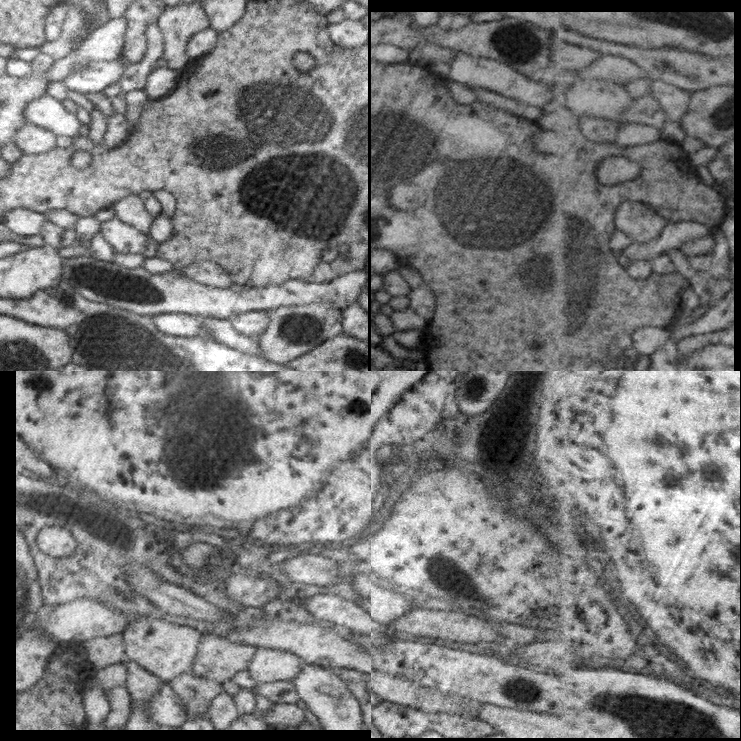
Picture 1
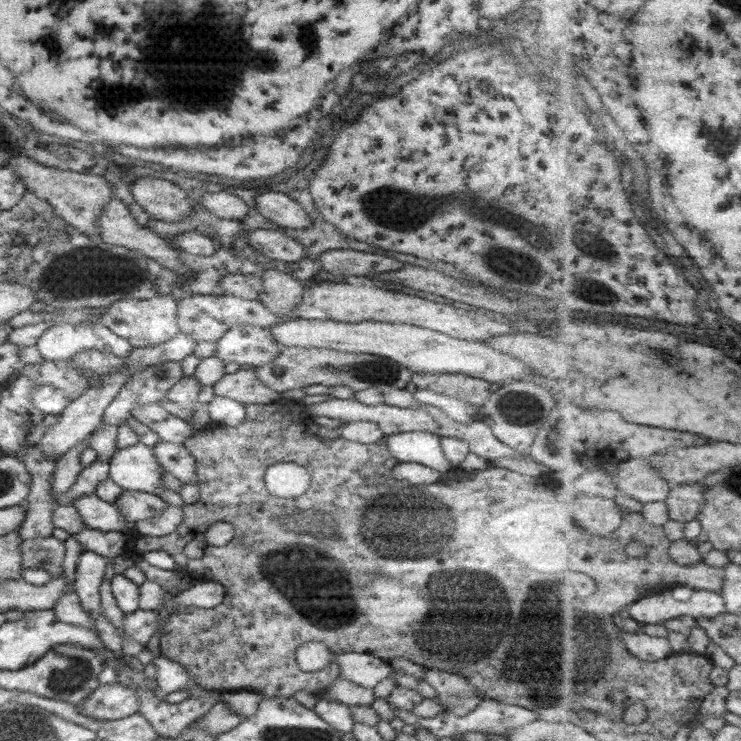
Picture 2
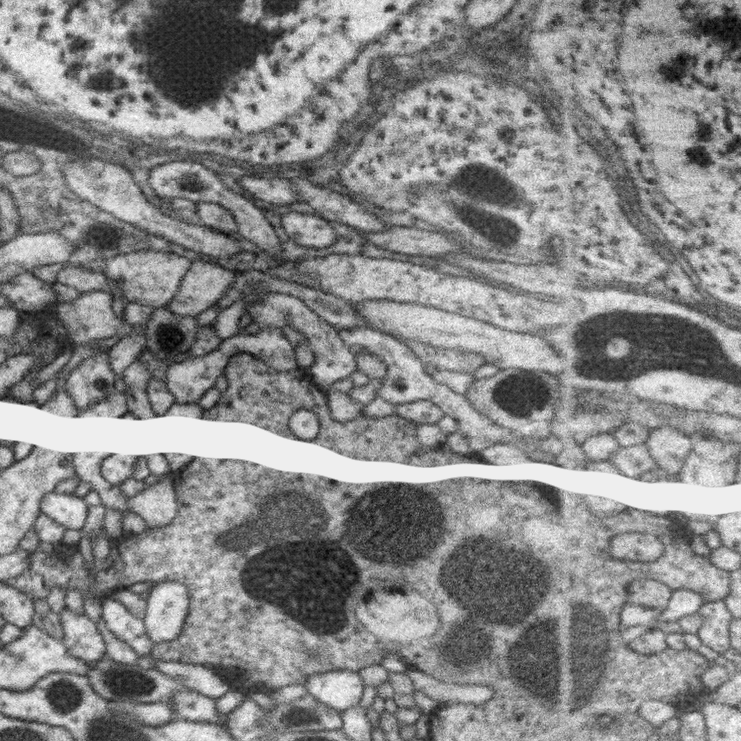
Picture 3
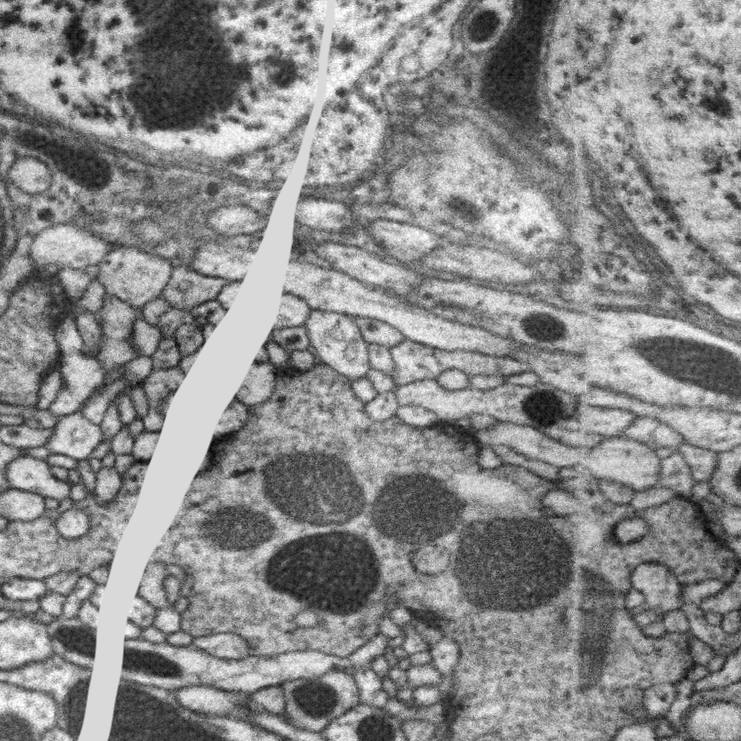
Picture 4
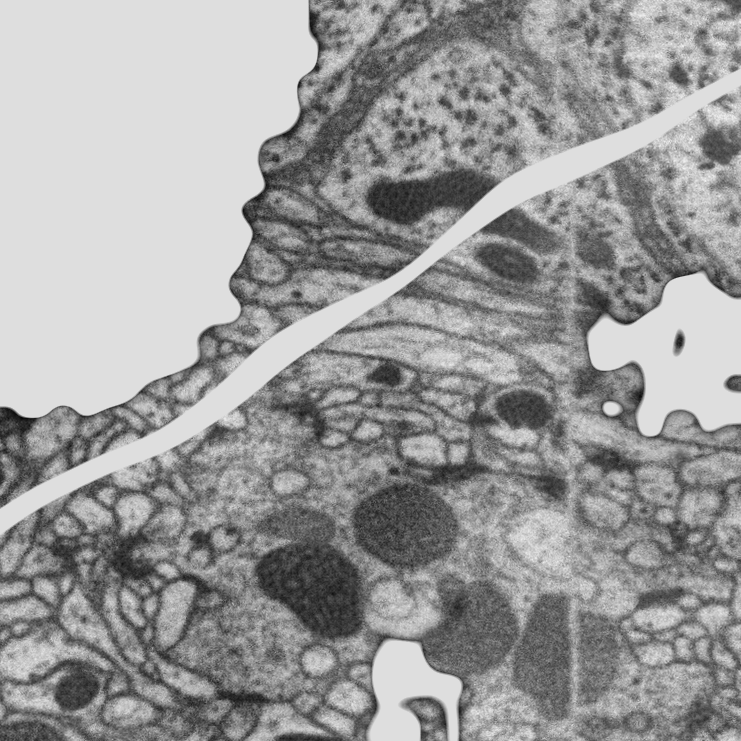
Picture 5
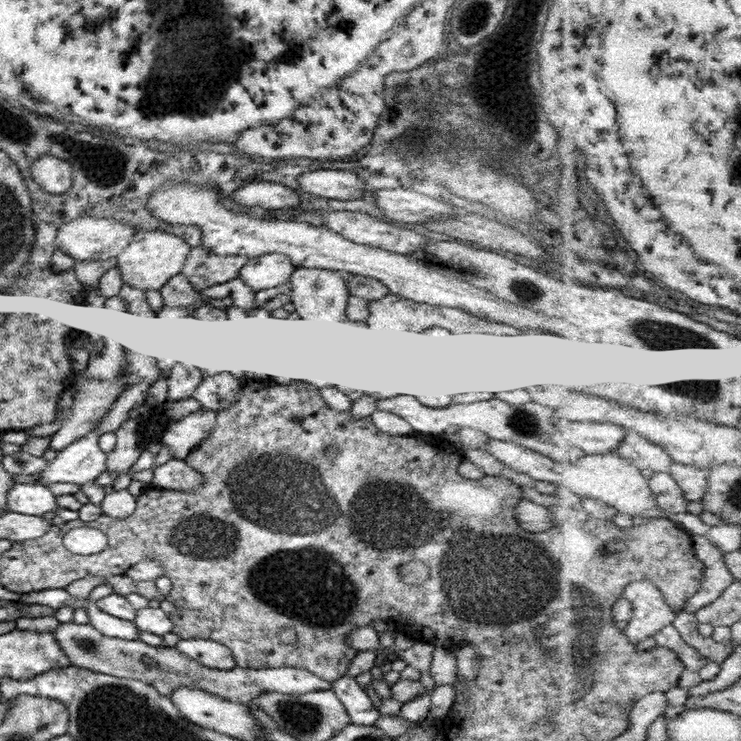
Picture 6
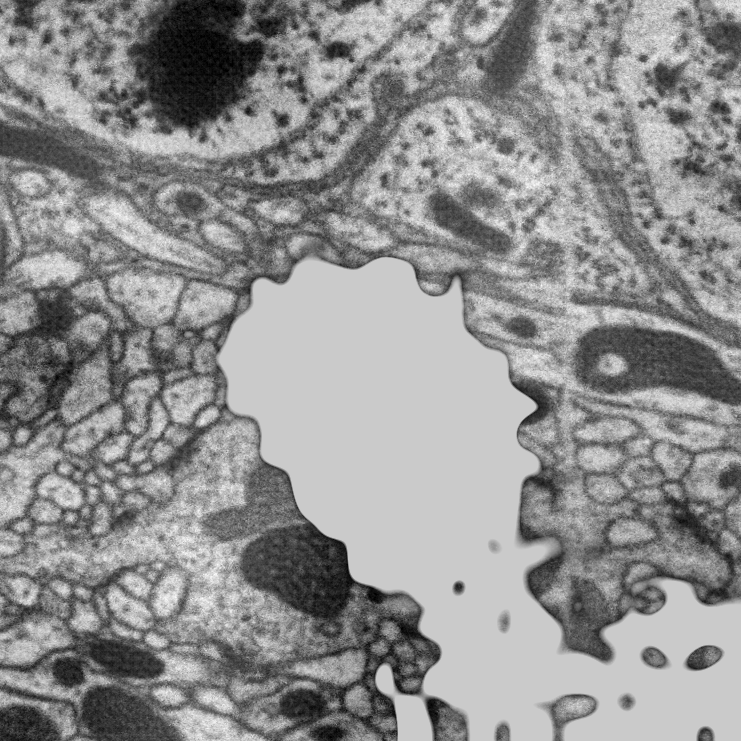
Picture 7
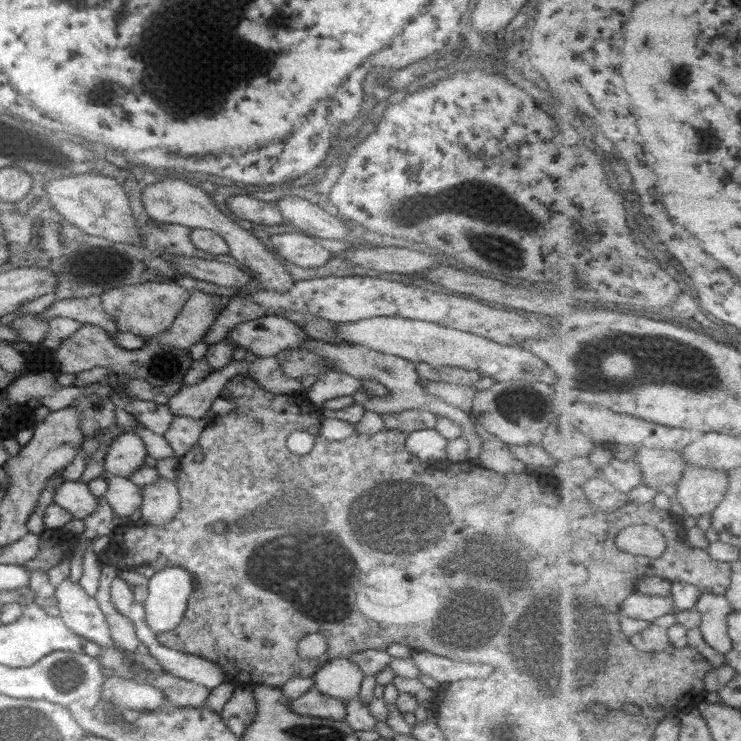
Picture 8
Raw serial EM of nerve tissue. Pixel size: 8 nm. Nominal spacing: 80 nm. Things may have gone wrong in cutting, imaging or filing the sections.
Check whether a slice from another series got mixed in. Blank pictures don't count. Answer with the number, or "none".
none

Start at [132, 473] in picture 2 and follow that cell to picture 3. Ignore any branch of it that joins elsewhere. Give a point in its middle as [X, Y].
[120, 465]

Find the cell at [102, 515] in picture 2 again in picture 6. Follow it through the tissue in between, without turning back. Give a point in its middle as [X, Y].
[28, 500]

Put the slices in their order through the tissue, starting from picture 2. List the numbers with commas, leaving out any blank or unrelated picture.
2, 5, 8, 3, 7, 1, 4, 6

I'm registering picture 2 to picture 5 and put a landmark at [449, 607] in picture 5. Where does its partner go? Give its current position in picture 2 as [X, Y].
[442, 595]

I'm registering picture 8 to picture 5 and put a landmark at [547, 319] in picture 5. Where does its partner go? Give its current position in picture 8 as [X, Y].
[544, 314]

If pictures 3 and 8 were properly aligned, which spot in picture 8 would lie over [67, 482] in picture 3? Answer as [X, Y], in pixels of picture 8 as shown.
[69, 468]

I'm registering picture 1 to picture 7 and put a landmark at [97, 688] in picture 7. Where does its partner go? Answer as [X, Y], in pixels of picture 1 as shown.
[94, 317]

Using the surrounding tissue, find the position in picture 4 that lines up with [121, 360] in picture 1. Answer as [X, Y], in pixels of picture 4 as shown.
[137, 735]

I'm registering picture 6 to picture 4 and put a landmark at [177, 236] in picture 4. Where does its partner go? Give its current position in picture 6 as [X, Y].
[191, 223]

